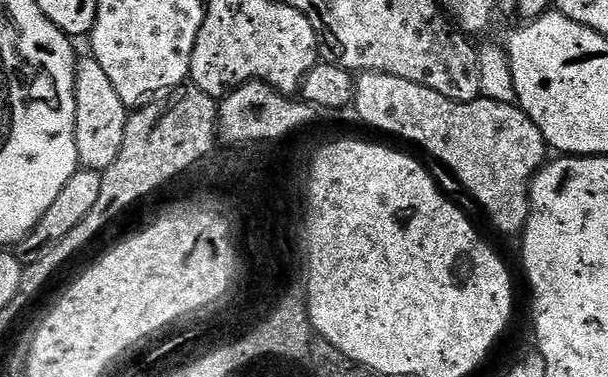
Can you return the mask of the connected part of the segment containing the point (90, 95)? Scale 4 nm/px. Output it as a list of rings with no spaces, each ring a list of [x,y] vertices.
[[[82,57],[75,72],[75,148],[78,163],[84,169],[104,172],[115,164],[123,148],[123,132],[127,132],[130,113],[130,107],[119,100],[119,92],[115,92],[111,79],[103,73],[99,60]]]

